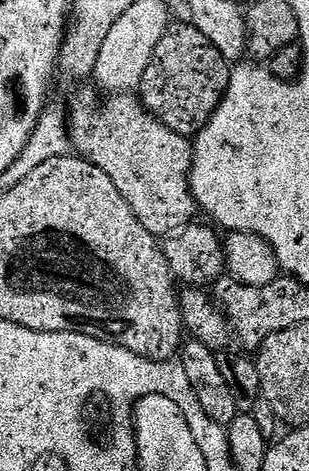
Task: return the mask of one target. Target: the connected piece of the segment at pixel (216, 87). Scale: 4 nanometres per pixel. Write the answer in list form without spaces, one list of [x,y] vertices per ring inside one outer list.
[[[193,26],[175,27],[156,46],[154,57],[142,78],[140,99],[151,114],[176,134],[193,138],[202,131],[220,106],[230,85],[232,64]]]

